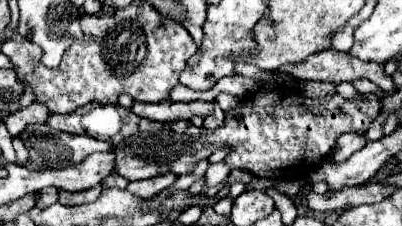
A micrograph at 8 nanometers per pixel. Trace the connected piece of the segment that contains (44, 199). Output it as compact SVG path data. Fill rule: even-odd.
M43 188L37 192L37 208L47 208L57 202L57 188Z

